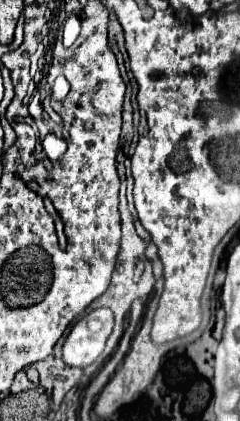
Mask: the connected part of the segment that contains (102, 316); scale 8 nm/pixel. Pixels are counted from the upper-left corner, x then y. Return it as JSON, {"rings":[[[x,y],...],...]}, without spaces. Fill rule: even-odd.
{"rings":[[[94,309],[84,315],[68,333],[62,359],[70,367],[84,369],[104,351],[106,339],[114,329],[114,313],[110,309]]]}

